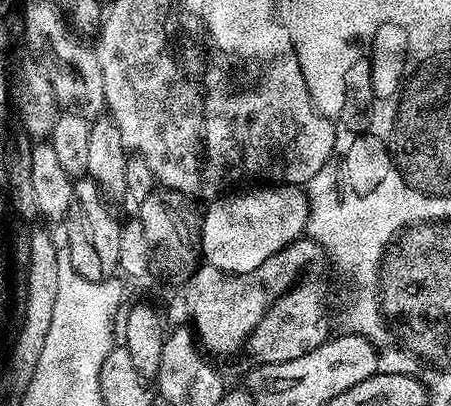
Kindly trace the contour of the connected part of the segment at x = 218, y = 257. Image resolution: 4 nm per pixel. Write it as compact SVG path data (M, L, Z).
M262 184L259 190L228 194L213 199L202 215L201 257L209 265L229 274L247 274L306 234L310 199L305 189L289 184Z

